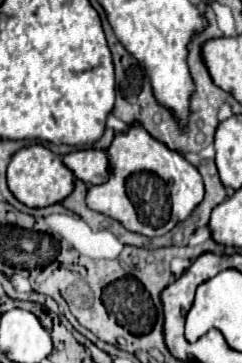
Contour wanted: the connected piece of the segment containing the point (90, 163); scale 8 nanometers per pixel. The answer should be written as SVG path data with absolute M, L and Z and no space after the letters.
M75 150L63 156L65 166L87 186L103 184L109 178L109 160L105 150Z

